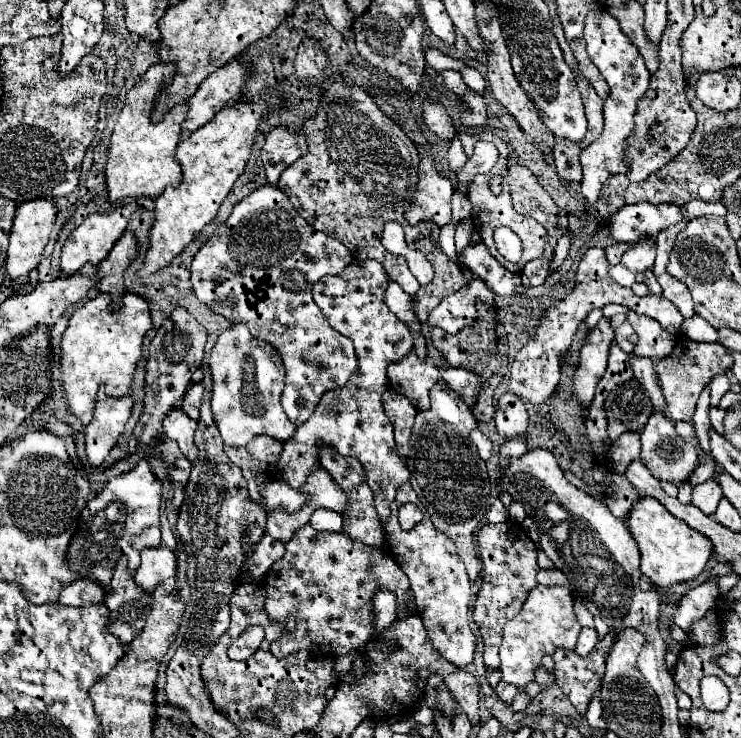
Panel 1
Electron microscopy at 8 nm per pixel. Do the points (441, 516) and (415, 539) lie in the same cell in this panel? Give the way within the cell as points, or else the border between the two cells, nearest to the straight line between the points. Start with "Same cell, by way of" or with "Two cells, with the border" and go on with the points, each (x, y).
Two cells, with the border (424, 512), (430, 515), (433, 525), (455, 544), (457, 555), (463, 560), (470, 582), (472, 582)

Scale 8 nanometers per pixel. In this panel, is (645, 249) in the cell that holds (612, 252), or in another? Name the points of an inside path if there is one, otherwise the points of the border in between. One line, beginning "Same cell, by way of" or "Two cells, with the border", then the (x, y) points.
Two cells, with the border (621, 263), (623, 255), (628, 250), (630, 250), (632, 244)

